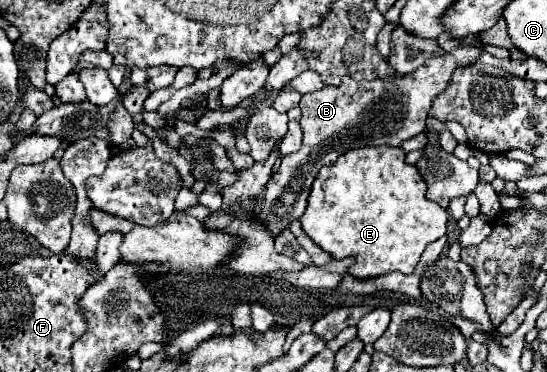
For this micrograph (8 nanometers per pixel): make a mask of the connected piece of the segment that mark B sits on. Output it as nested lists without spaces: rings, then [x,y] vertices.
[[[459,47],[445,53],[443,57],[429,59],[421,69],[409,73],[407,77],[397,77],[393,81],[355,81],[343,77],[341,85],[327,85],[321,91],[305,93],[299,109],[303,113],[303,145],[297,153],[285,155],[279,171],[273,173],[263,193],[253,199],[253,211],[247,211],[241,203],[235,203],[231,211],[213,211],[203,219],[207,229],[225,229],[235,219],[245,223],[259,223],[271,237],[277,237],[281,231],[289,229],[291,221],[299,219],[307,205],[307,195],[323,165],[333,163],[339,155],[349,149],[369,147],[369,145],[393,145],[399,147],[405,139],[411,139],[425,131],[425,119],[431,109],[433,97],[447,87],[451,73],[457,67],[473,63],[481,55],[479,47]]]

